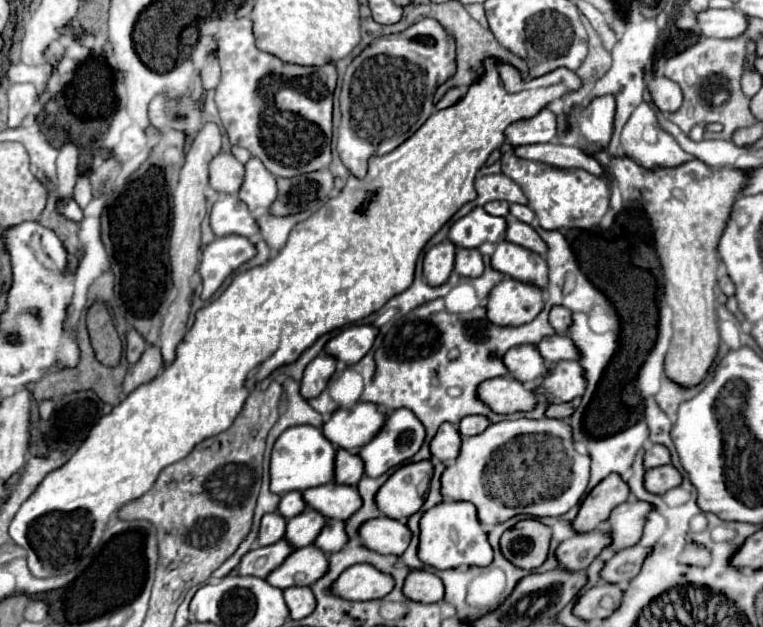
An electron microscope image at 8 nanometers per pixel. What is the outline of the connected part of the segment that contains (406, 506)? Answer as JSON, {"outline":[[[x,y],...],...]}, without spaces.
{"outline":[[[419,461],[399,467],[375,497],[381,513],[405,523],[423,507],[425,495],[429,493],[431,477],[431,461]]]}

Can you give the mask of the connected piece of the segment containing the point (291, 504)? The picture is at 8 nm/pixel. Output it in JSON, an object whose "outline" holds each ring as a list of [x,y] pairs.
{"outline":[[[289,491],[281,497],[281,503],[279,503],[279,513],[285,517],[285,519],[291,519],[295,515],[299,515],[303,509],[307,507],[307,503],[303,503],[303,493],[301,491]]]}

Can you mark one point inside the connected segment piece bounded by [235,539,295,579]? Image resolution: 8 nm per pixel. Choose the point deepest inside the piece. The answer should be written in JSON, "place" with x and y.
{"place":[260,562]}

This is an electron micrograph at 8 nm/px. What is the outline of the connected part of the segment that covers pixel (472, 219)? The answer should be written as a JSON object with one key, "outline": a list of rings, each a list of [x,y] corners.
{"outline":[[[475,207],[469,215],[451,225],[449,239],[457,247],[479,247],[481,243],[499,243],[505,239],[507,219],[489,215],[483,207]]]}

